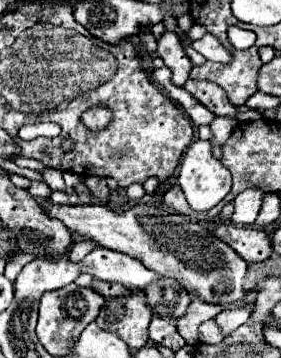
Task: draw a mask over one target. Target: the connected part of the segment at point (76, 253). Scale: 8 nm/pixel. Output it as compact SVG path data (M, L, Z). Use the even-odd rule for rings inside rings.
M81 241L81 243L75 243L75 247L69 251L69 259L71 259L73 263L79 263L93 247L95 247L93 241Z

